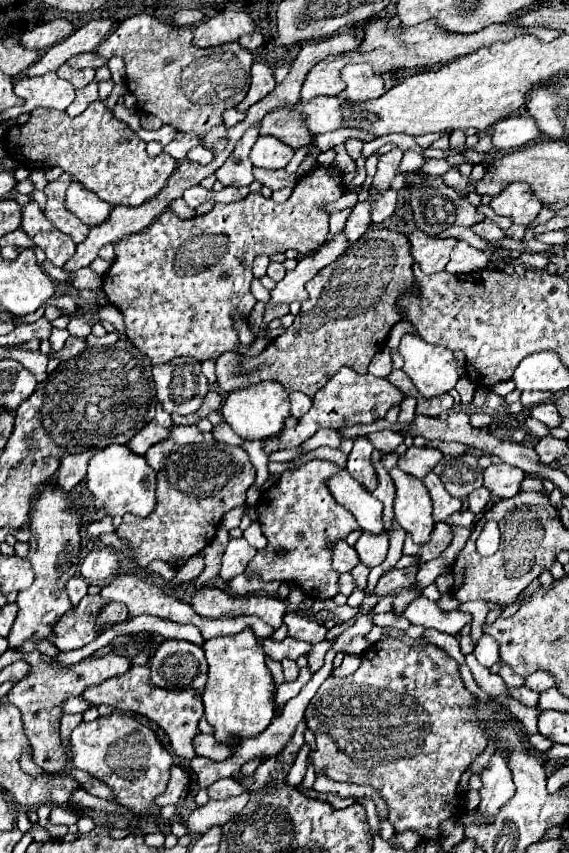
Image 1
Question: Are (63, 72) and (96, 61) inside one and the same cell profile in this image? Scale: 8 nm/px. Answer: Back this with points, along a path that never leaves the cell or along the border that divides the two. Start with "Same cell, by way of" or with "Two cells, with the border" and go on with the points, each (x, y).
Two cells, with the border (68, 63), (69, 66), (72, 66), (73, 68), (79, 70), (90, 68), (95, 71)

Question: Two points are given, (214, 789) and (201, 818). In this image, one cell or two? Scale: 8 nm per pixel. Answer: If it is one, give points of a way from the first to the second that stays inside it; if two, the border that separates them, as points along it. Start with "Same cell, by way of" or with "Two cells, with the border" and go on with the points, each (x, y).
Two cells, with the border (211, 799), (224, 800), (225, 798), (237, 797), (238, 795), (244, 794), (248, 791)

